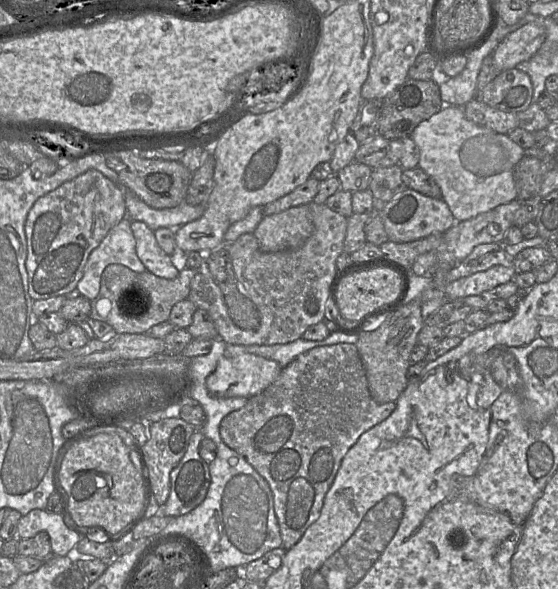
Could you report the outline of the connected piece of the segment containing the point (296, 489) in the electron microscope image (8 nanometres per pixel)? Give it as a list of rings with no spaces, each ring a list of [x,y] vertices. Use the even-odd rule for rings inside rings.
[[[338,343],[328,346],[319,346],[300,354],[288,366],[283,367],[279,377],[259,394],[248,399],[247,403],[237,411],[227,414],[221,421],[219,432],[224,443],[242,455],[253,468],[268,482],[274,498],[274,511],[280,527],[282,547],[289,550],[304,535],[305,531],[320,516],[324,498],[330,489],[341,462],[348,450],[357,442],[359,437],[388,418],[396,408],[396,402],[377,403],[371,396],[368,387],[366,372],[355,344]]]

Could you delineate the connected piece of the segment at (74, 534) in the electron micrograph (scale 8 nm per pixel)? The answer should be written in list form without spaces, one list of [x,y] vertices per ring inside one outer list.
[[[33,509],[21,517],[17,527],[17,537],[28,539],[44,531],[50,537],[55,556],[66,556],[68,552],[83,538],[82,534],[91,527],[69,528],[62,513],[51,513],[46,509]]]

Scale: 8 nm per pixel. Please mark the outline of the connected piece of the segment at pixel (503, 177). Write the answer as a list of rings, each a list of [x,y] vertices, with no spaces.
[[[444,105],[439,112],[422,121],[410,137],[420,150],[418,167],[437,183],[456,223],[517,199],[513,170],[524,149],[507,134],[470,121],[463,107]]]

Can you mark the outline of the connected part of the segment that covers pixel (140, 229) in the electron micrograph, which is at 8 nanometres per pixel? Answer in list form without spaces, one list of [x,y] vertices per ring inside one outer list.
[[[132,221],[131,230],[135,238],[137,256],[146,270],[161,278],[176,278],[179,271],[172,264],[170,255],[166,254],[158,245],[154,231],[140,221]]]

